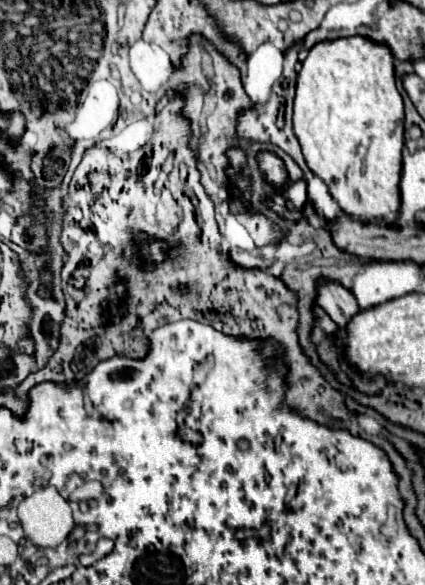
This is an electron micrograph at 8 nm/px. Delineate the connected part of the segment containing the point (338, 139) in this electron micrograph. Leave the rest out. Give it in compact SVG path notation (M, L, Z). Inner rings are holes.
M350 36L350 38L338 38L332 42L322 42L316 44L310 52L308 58L302 62L302 68L298 72L298 84L296 84L296 98L294 98L294 134L302 146L304 160L308 168L328 186L328 192L332 200L340 206L342 212L348 216L356 216L360 222L370 224L370 222L386 222L392 226L396 218L400 216L400 172L402 172L402 148L404 148L404 106L402 106L402 96L396 90L396 80L394 80L394 56L386 46L376 44L368 38L362 36Z

